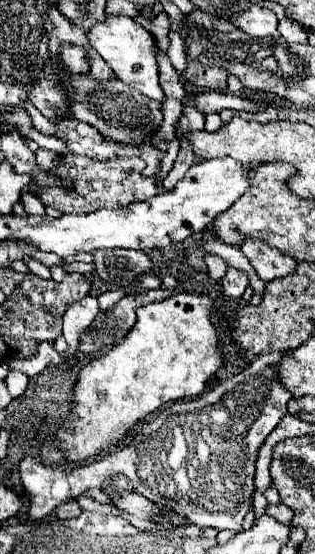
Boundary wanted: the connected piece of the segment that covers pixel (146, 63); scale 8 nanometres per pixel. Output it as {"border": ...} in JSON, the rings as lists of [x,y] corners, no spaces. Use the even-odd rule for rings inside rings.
{"border":[[[107,17],[105,23],[95,25],[87,33],[87,39],[123,83],[129,83],[133,89],[137,89],[139,93],[143,93],[151,99],[157,99],[157,101],[165,99],[165,95],[159,87],[159,81],[157,81],[159,71],[157,71],[153,37],[139,23],[135,23],[131,17]]]}

